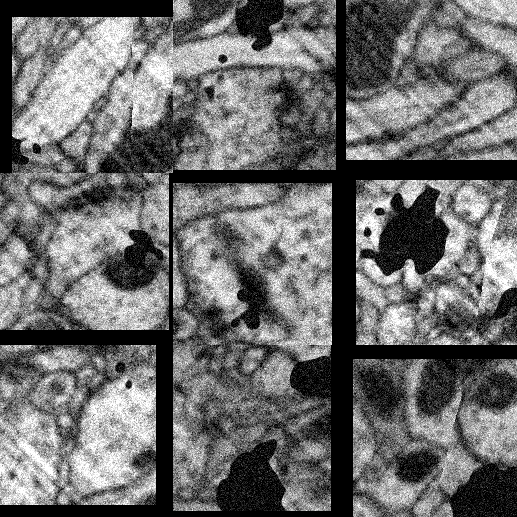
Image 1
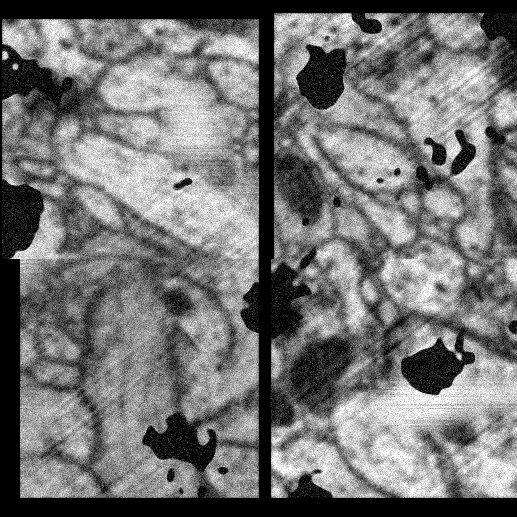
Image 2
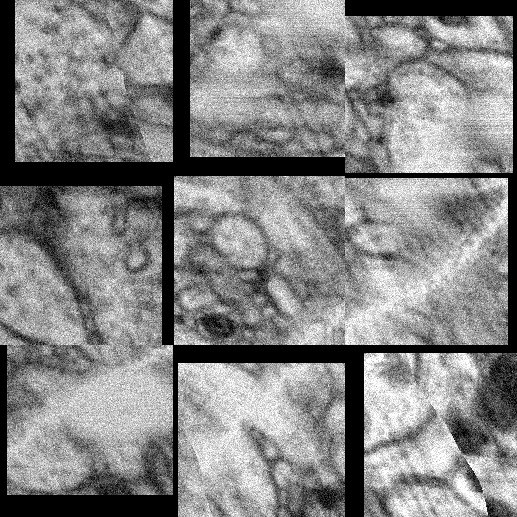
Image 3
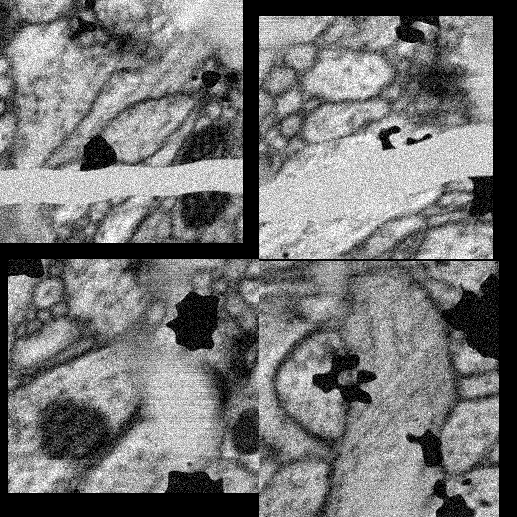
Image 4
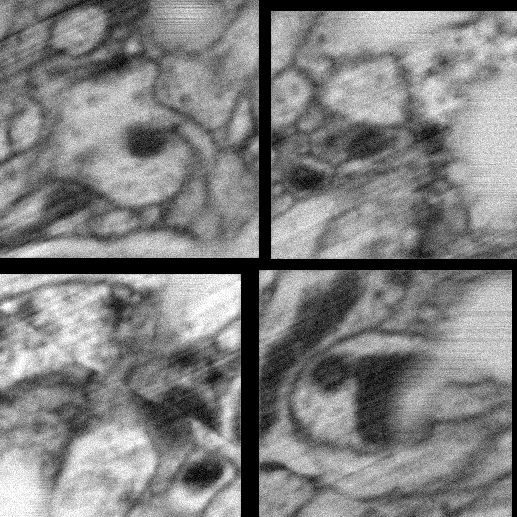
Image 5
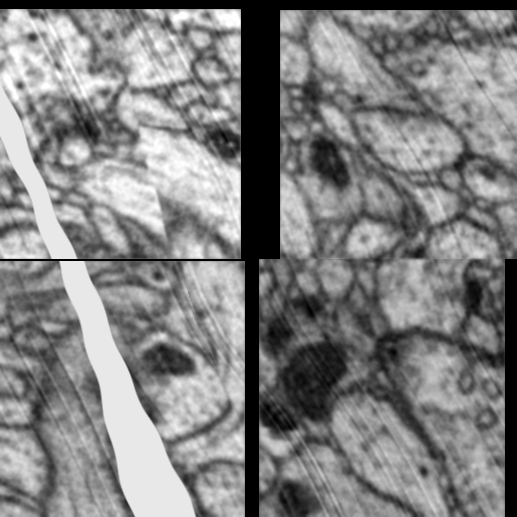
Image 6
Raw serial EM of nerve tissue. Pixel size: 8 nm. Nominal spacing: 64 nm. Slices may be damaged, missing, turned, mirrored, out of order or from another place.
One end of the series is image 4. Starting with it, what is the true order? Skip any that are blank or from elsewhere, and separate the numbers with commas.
4, 2, 6, 3, 5, 1

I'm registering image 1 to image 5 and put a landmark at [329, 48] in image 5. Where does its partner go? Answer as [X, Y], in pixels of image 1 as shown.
[489, 191]

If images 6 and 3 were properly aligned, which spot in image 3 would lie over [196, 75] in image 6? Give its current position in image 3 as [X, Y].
[188, 259]

